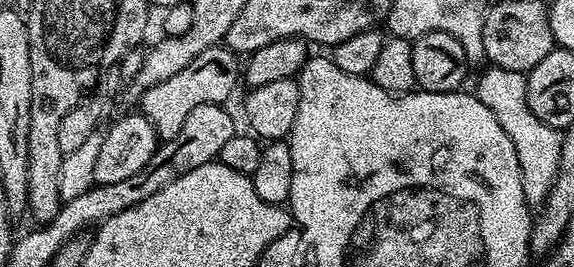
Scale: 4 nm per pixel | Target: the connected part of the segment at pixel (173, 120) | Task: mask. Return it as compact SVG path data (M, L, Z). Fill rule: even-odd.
M224 44L212 46L207 48L207 52L199 52L199 56L195 56L195 60L187 64L187 68L175 72L175 76L167 76L165 82L155 84L140 95L139 110L155 128L158 139L161 142L170 142L175 140L176 134L181 131L193 109L199 108L199 104L228 103L227 100L232 96L233 89L236 88L237 82L239 86L242 78L243 70L239 65L238 55Z

